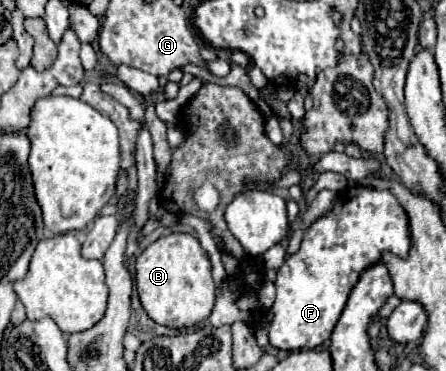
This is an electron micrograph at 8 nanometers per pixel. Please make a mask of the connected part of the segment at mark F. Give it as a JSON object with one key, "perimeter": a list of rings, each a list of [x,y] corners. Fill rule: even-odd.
{"perimeter":[[[359,184],[341,190],[333,208],[307,228],[299,252],[289,256],[277,270],[277,298],[271,306],[273,324],[269,330],[269,344],[279,350],[319,348],[331,336],[363,270],[381,264],[383,252],[407,258],[409,248],[409,216],[391,190]]]}

